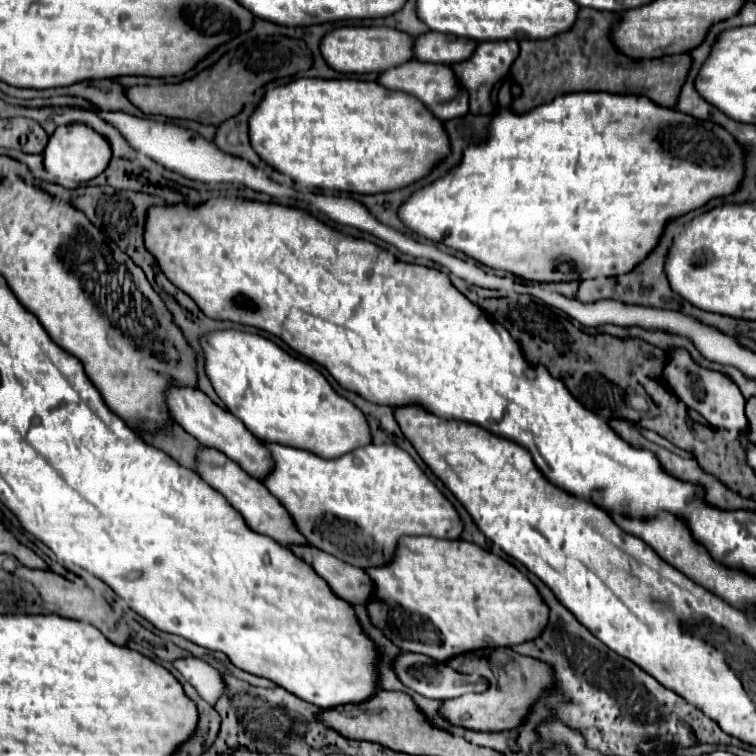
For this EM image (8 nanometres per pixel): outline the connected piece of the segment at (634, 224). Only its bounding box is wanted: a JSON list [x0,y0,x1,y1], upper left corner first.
[398,91,742,283]

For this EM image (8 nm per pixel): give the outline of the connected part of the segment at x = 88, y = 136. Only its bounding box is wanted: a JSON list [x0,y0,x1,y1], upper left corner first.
[44,125,112,185]

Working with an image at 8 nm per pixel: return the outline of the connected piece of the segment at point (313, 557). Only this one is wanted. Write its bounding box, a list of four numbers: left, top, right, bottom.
[288,545,372,605]

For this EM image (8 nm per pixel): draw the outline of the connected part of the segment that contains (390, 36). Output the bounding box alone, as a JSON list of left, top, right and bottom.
[320,27,412,73]

